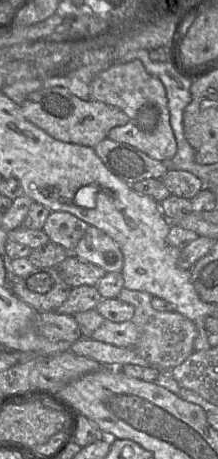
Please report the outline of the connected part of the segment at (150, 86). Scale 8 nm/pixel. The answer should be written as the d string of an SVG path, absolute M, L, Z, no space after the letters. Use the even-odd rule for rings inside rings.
M139 60L114 65L97 74L91 83L91 99L121 109L129 118L123 126L112 128L107 137L144 152L152 159L169 162L177 152L170 124L168 99L163 83L150 75Z

